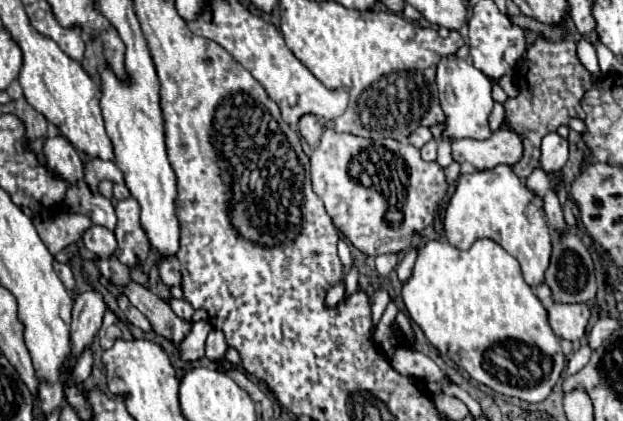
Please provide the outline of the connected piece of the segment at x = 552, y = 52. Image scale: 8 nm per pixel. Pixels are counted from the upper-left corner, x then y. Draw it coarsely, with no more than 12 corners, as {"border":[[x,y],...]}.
{"border":[[537,37],[519,95],[503,103],[525,147],[511,167],[537,169],[547,133],[585,117],[593,87],[571,39]]}

